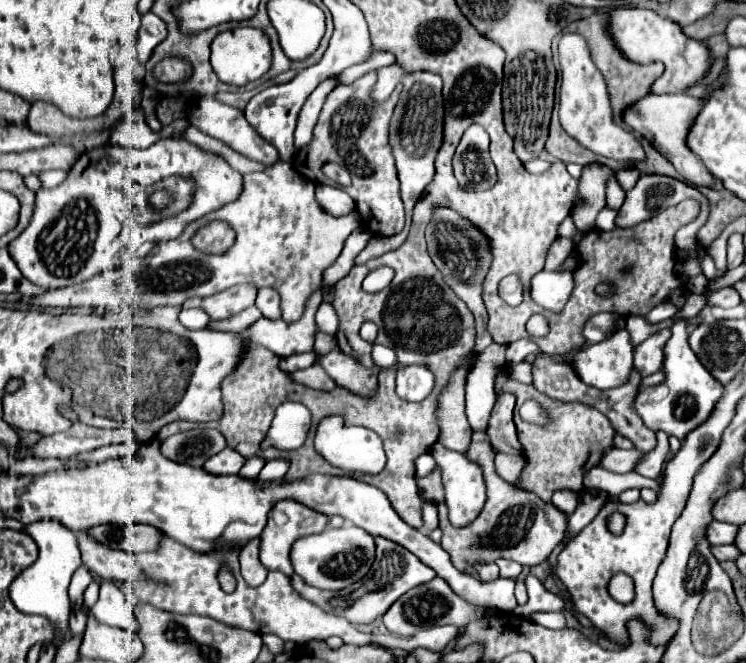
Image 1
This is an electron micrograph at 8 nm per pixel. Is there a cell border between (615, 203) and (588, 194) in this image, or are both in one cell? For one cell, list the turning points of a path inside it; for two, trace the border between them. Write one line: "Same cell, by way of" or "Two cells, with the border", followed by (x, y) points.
Two cells, with the border (606, 205), (605, 184), (608, 178), (608, 173), (611, 172)

